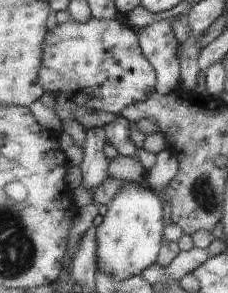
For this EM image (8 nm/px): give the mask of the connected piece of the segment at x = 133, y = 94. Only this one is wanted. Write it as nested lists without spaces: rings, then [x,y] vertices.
[[[95,16],[86,22],[72,20],[64,24],[57,23],[47,32],[43,44],[44,60],[39,77],[44,91],[54,95],[56,104],[53,109],[58,113],[61,121],[74,120],[77,107],[121,115],[125,108],[147,101],[156,92],[158,84],[156,67],[143,55],[137,35],[135,28],[125,25],[119,19],[104,20]]]

